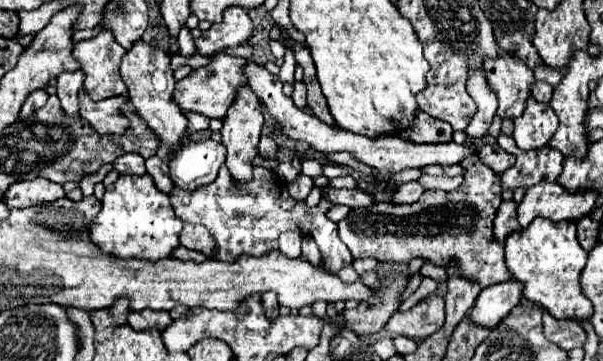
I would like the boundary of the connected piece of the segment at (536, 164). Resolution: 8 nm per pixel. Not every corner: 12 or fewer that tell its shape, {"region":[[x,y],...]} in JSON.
{"region":[[505,134],[497,144],[517,158],[499,174],[503,188],[555,182],[563,170],[561,152],[543,146],[523,152]]}

